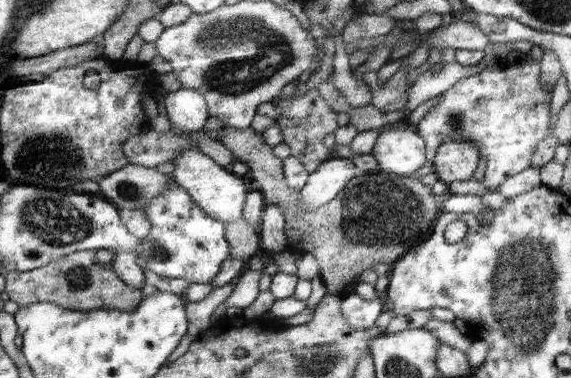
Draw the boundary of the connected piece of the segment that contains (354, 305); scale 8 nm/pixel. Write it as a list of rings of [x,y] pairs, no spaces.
[[[352,292],[343,297],[341,309],[353,329],[365,329],[376,324],[384,306],[380,297],[365,299]]]

